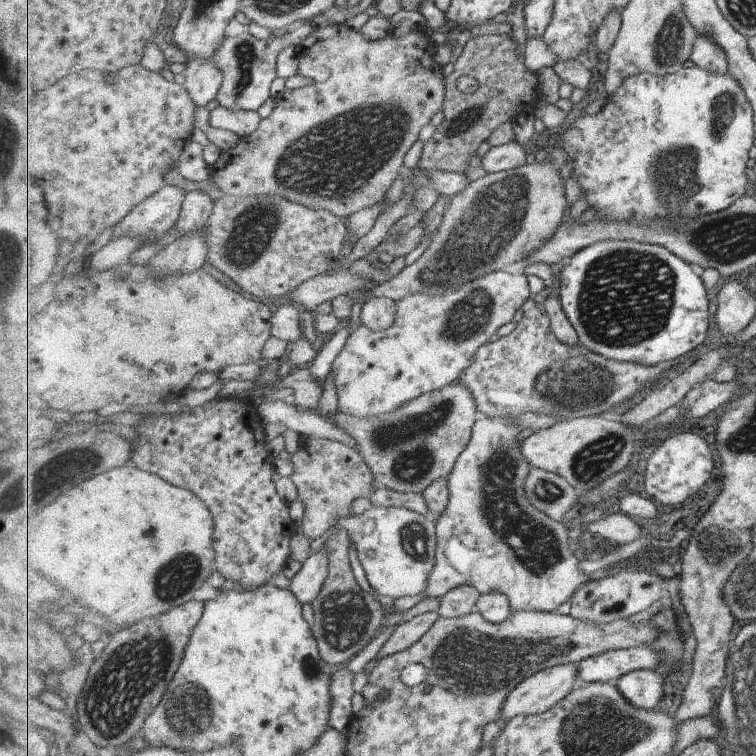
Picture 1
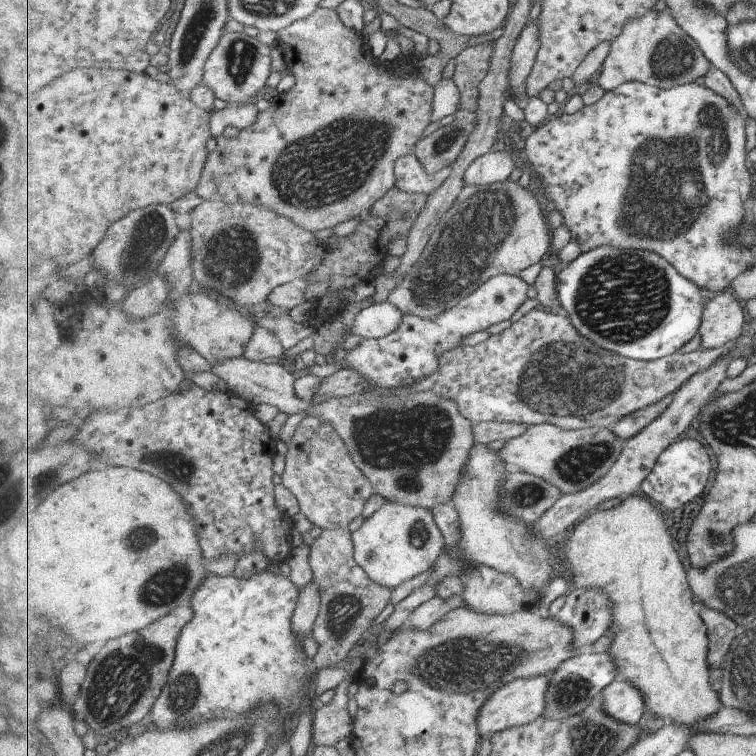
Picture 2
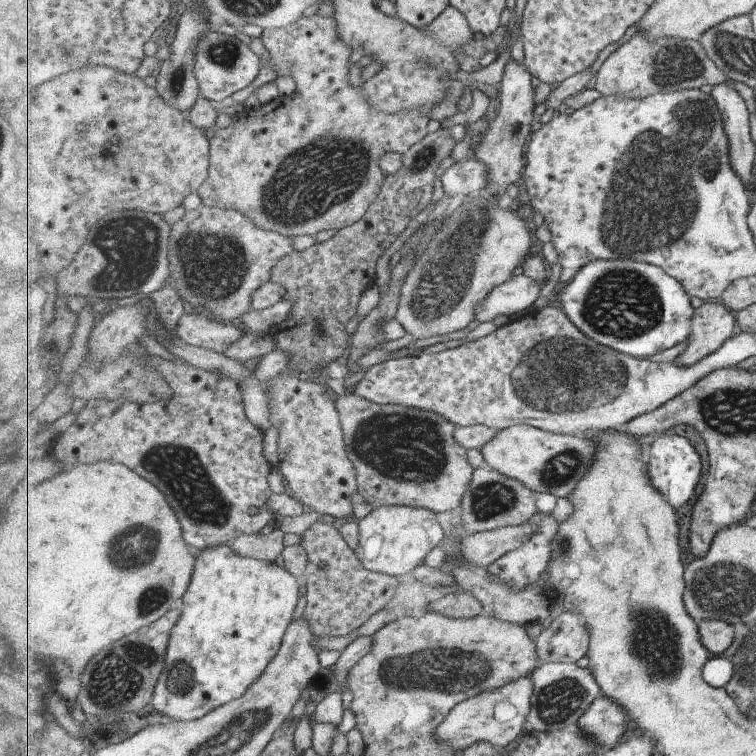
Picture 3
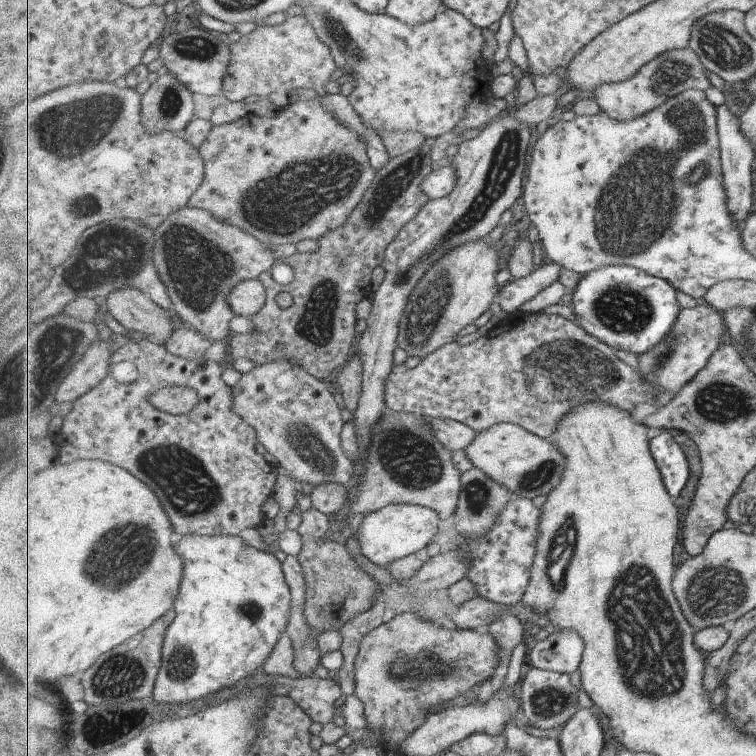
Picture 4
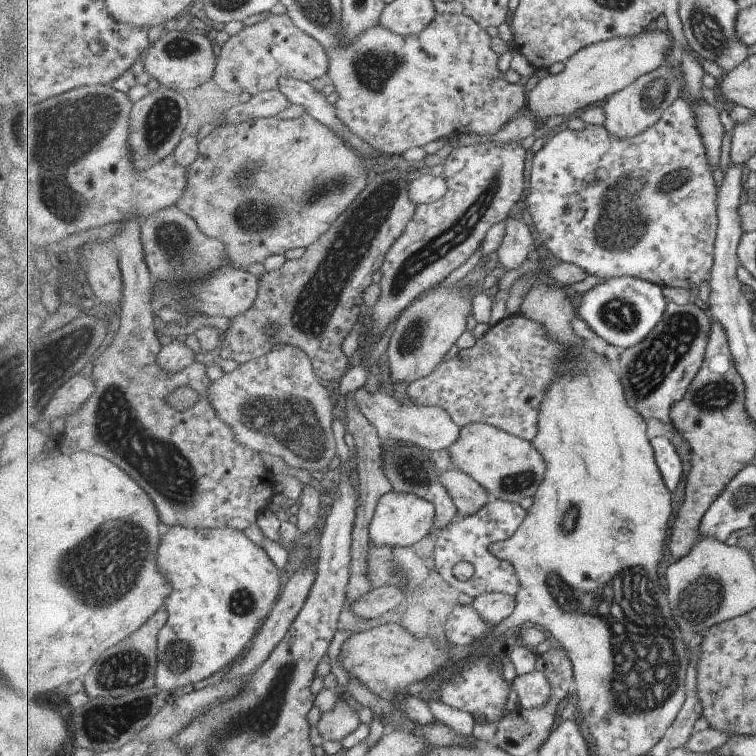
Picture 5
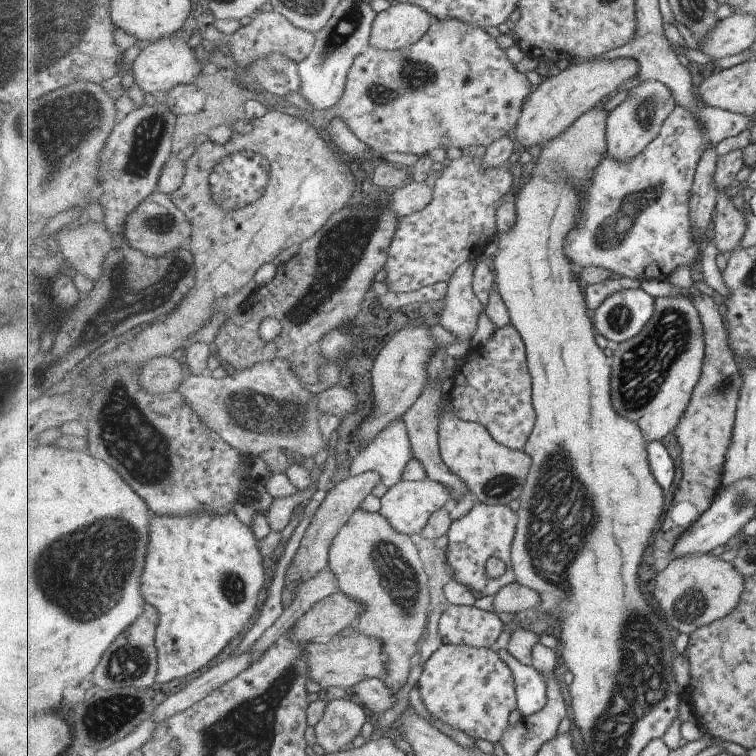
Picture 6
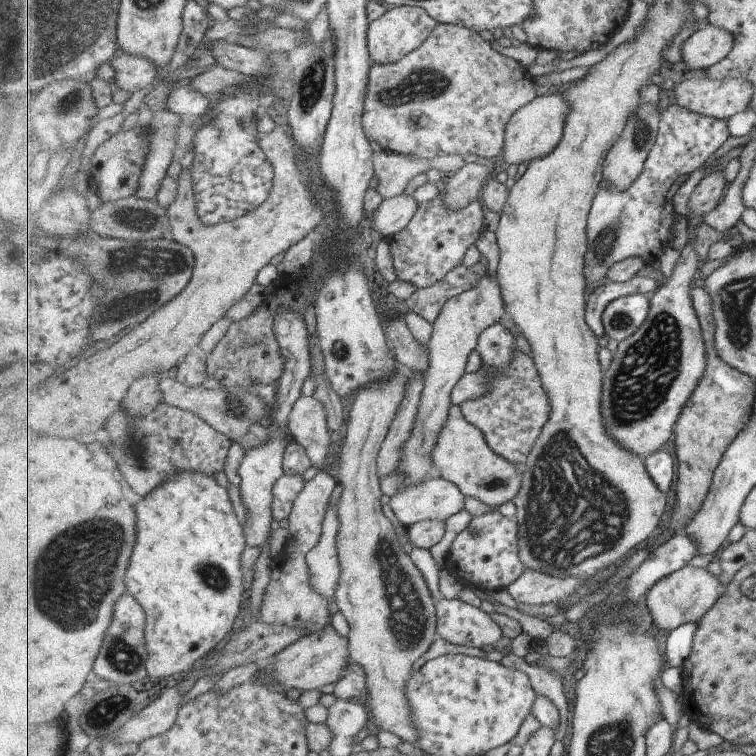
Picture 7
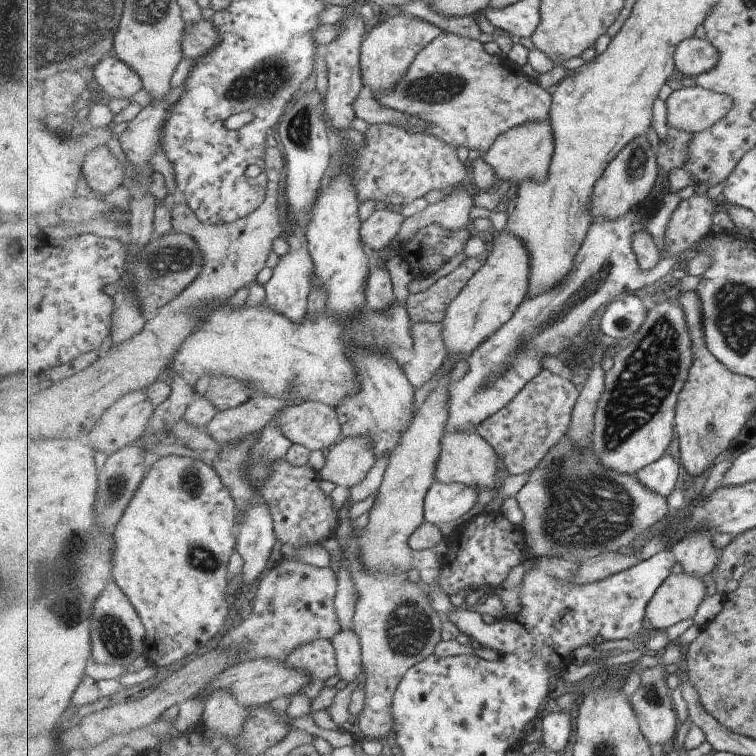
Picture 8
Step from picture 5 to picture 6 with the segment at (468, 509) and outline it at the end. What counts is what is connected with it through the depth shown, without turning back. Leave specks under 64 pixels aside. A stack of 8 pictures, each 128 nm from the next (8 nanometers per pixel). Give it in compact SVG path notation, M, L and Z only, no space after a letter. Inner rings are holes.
M439 346L439 350L435 352L435 356L433 356L431 362L429 362L429 384L425 386L421 398L419 398L419 400L417 400L417 402L415 402L415 404L413 404L413 406L404 414L404 419L405 424L407 424L409 440L411 440L413 458L417 458L419 462L423 462L428 478L441 482L441 484L447 484L449 488L453 488L452 503L456 503L459 502L461 498L465 498L465 494L469 493L470 490L467 488L467 484L465 484L457 474L453 474L453 471L447 468L447 464L443 462L440 453L438 427L440 426L439 407L442 402L442 386L435 385L434 382L436 377L443 370L443 362L445 362L446 356L445 348Z

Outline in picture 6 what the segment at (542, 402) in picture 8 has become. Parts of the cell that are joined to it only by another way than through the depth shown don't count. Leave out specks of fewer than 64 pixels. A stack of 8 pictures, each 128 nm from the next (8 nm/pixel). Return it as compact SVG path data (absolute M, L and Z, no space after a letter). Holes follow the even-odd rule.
M510 322L507 327L497 329L491 343L473 349L466 359L453 376L453 410L461 420L485 425L499 444L511 450L525 451L536 428L537 412L524 337Z

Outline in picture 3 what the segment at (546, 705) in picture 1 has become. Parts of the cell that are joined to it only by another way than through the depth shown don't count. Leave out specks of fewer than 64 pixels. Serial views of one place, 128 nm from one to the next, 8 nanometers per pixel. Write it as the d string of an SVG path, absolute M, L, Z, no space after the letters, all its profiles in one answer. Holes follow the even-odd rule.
M529 676L464 700L463 703L457 704L437 726L435 742L449 744L455 750L457 748L465 750L467 746L473 746L483 740L500 748L511 744L513 740L519 738L519 734L527 731L533 692L535 684Z

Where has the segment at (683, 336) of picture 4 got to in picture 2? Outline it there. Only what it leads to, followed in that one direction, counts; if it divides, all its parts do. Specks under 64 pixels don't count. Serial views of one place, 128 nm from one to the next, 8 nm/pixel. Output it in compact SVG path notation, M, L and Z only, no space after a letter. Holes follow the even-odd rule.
M733 291L718 292L707 300L704 319L698 331L701 350L733 344L749 323L745 305Z

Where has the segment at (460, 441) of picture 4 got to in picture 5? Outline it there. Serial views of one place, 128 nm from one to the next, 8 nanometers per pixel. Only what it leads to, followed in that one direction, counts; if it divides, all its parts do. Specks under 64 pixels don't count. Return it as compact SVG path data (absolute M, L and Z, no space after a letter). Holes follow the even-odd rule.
M363 386L354 390L353 402L357 406L365 424L376 427L379 440L385 444L390 441L405 441L414 444L423 449L449 451L449 448L461 438L461 427L451 418L447 410L441 406L405 406L385 391L379 391L377 394L371 394Z

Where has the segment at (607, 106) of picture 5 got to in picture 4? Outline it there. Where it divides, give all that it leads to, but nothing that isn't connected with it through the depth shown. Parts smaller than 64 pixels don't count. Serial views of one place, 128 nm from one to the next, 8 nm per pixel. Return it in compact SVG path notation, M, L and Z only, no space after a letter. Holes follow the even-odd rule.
M691 47L683 50L672 50L657 60L649 62L643 70L637 72L631 80L625 80L621 84L601 84L597 88L595 97L601 110L609 114L613 120L633 120L639 116L645 116L647 112L653 112L655 108L663 106L667 99L679 96L682 92L691 88L707 90L711 86L711 78L707 74L708 68L703 66L699 56Z

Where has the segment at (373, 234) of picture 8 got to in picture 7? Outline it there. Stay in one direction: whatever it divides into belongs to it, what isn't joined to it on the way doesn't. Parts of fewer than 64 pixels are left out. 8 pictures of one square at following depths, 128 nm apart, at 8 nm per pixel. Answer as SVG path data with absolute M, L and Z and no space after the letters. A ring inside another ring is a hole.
M411 194L384 200L373 212L371 228L383 239L390 241L392 237L408 227L419 207L419 202Z

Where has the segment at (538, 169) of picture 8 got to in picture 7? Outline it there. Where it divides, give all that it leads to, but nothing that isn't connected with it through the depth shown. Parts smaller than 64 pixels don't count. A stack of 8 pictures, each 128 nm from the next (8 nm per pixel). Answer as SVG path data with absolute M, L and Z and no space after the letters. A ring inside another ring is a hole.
M562 87L550 89L548 94L540 94L537 100L520 108L509 121L508 130L505 132L505 146L503 148L503 161L507 164L519 166L523 162L531 164L533 160L544 159L549 156L564 135L567 116L571 114L571 104L565 100Z

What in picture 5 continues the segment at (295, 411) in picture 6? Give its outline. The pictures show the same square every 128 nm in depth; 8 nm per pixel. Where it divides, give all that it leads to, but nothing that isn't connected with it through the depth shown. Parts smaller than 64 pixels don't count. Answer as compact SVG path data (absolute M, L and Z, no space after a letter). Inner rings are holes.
M285 345L281 350L271 351L265 356L239 365L231 373L211 380L207 394L221 420L233 426L237 442L261 454L275 454L291 468L303 468L310 472L324 471L329 468L331 460L337 454L333 434L334 400L331 398L331 392L317 378L312 360L302 348Z

